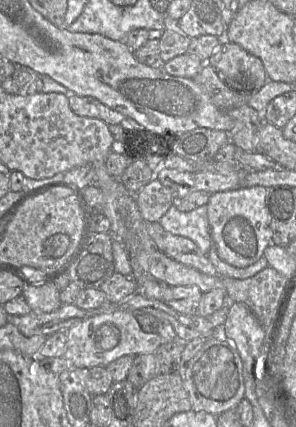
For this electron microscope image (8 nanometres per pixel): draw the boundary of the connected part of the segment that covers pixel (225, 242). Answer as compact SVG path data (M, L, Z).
M260 185L241 187L236 190L216 192L210 195L207 209L211 235L219 257L231 266L245 268L254 264L264 255L264 250L270 244L273 244L266 195L267 188Z

